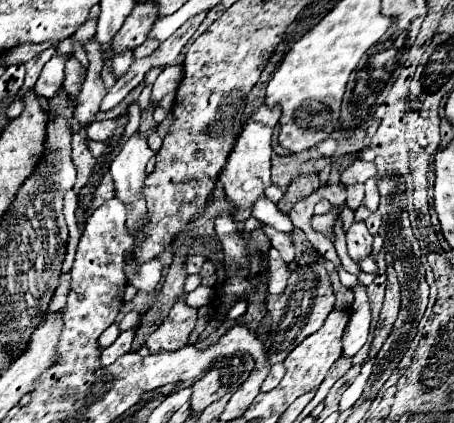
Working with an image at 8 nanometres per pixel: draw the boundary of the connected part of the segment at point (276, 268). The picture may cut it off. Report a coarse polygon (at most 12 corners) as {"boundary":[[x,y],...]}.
{"boundary":[[270,249],[268,291],[282,295],[290,267],[276,249]]}

